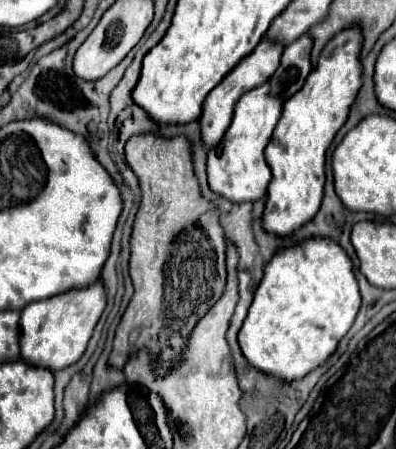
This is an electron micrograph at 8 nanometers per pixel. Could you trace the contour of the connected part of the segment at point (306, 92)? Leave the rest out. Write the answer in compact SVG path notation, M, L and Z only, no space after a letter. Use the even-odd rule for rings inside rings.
M348 28L336 34L322 50L316 68L306 78L306 84L298 94L284 102L282 118L274 128L272 140L264 150L266 162L272 170L272 180L268 184L266 206L262 212L262 228L274 236L292 236L300 226L304 226L322 202L324 190L324 160L326 150L332 144L336 132L348 118L350 104L360 90L360 48L362 34L358 28Z

